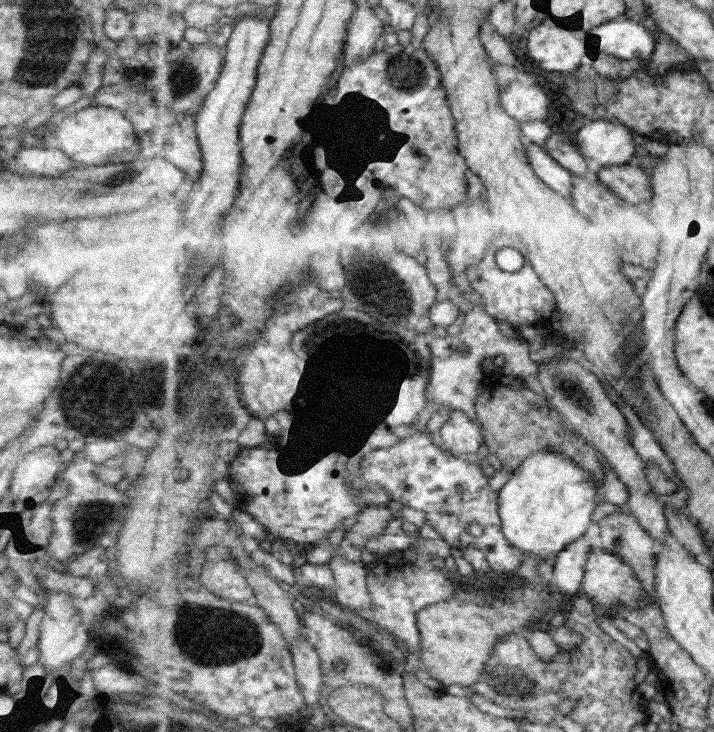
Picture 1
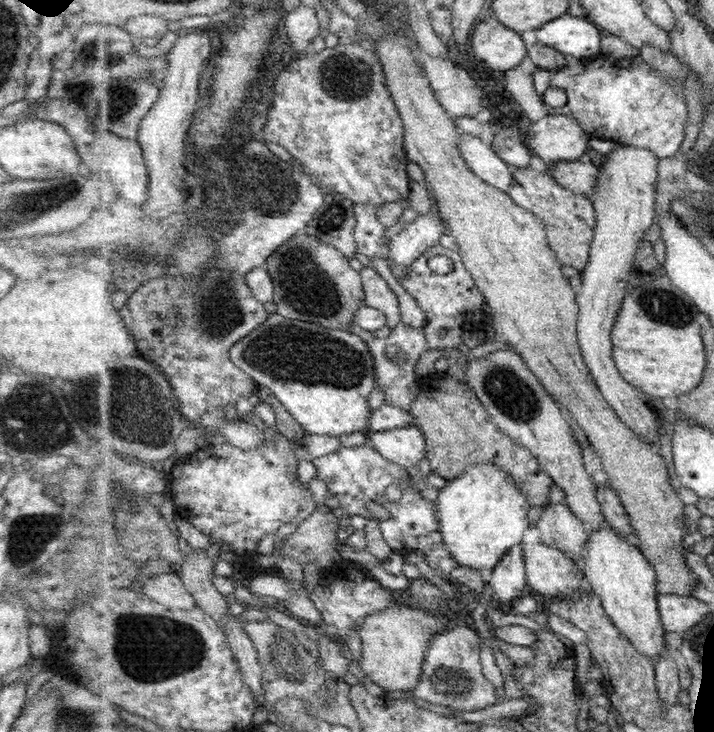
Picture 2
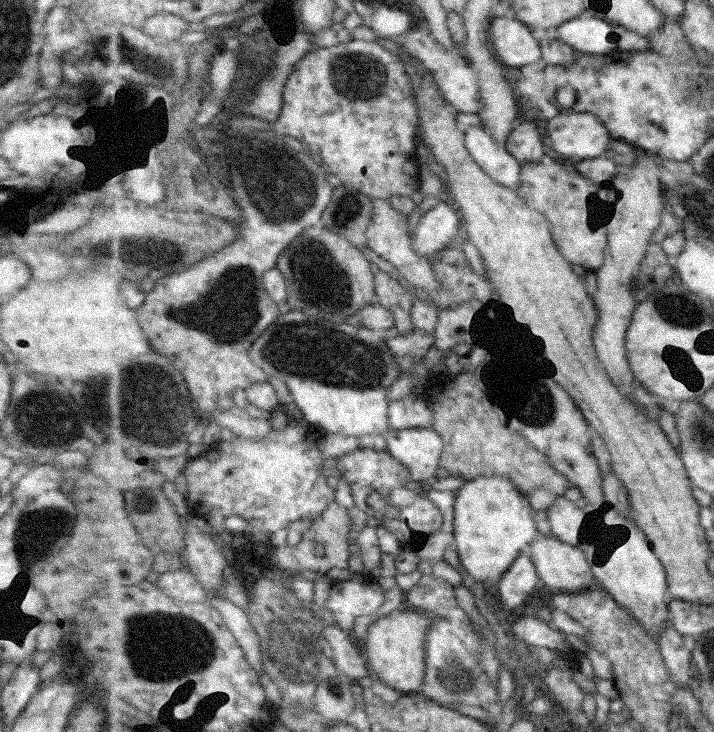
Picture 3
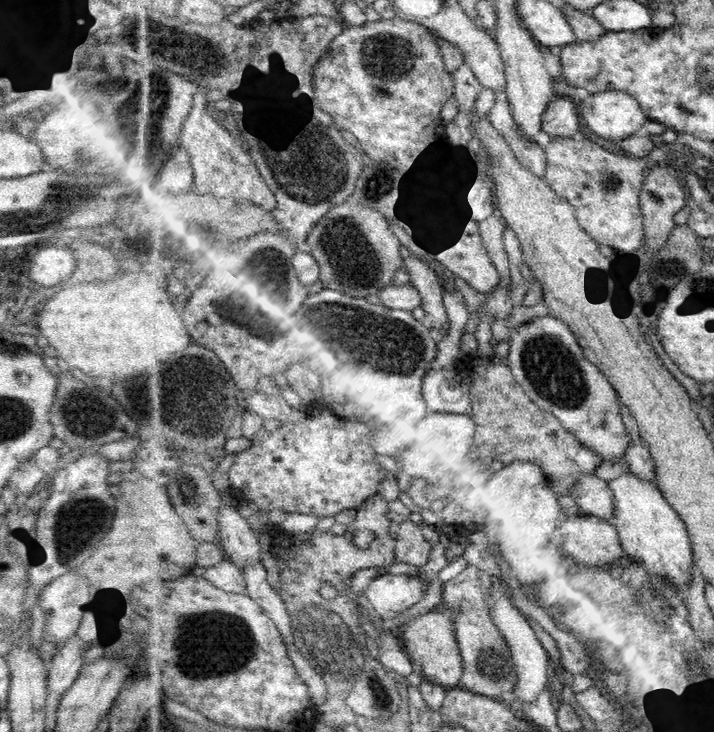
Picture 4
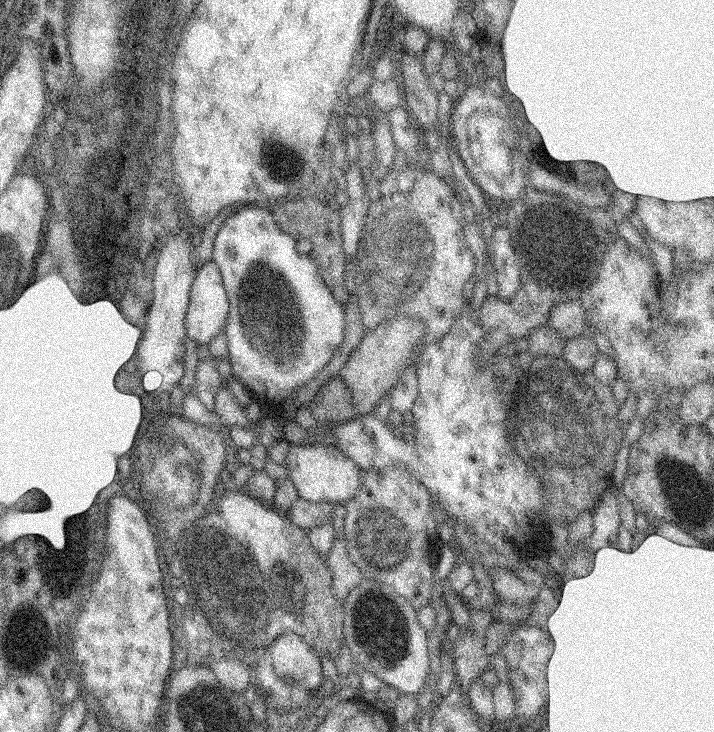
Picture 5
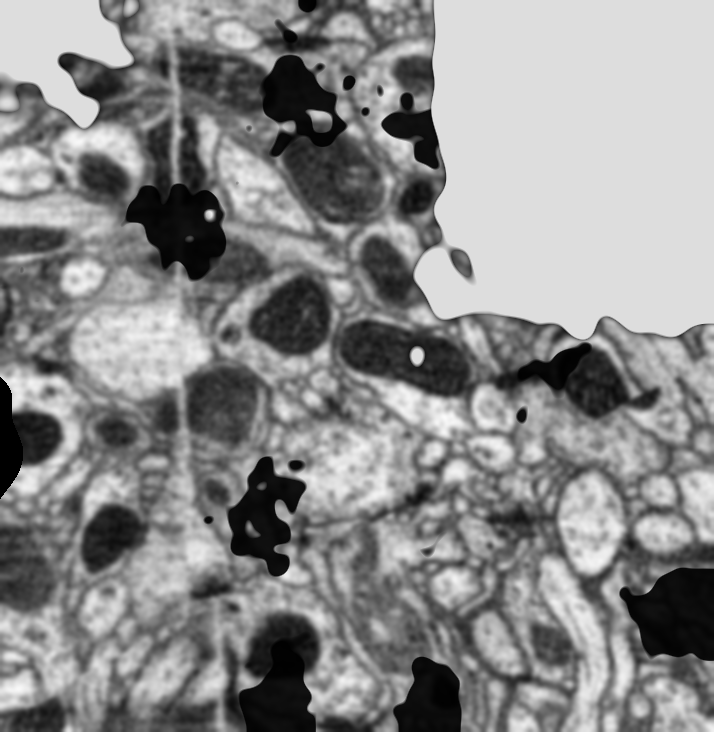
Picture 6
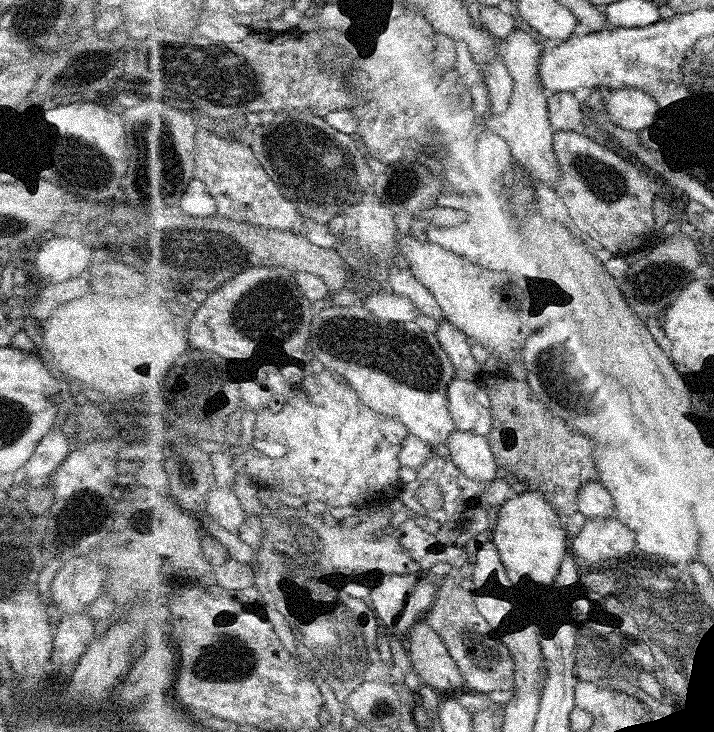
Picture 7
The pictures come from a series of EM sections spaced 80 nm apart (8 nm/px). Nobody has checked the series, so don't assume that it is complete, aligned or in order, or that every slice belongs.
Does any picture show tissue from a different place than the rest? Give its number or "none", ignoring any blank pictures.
5

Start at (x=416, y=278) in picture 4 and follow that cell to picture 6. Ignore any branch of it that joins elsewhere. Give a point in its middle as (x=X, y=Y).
(x=475, y=334)

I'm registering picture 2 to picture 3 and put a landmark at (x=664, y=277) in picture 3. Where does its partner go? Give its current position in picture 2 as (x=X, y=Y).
(x=653, y=276)

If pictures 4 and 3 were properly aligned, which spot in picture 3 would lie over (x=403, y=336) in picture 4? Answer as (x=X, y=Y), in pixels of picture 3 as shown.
(x=374, y=355)

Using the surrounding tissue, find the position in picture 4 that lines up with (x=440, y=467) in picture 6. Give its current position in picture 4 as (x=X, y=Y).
(x=413, y=458)

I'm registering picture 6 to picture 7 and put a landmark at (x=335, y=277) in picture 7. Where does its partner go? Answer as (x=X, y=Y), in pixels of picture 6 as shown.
(x=360, y=285)

